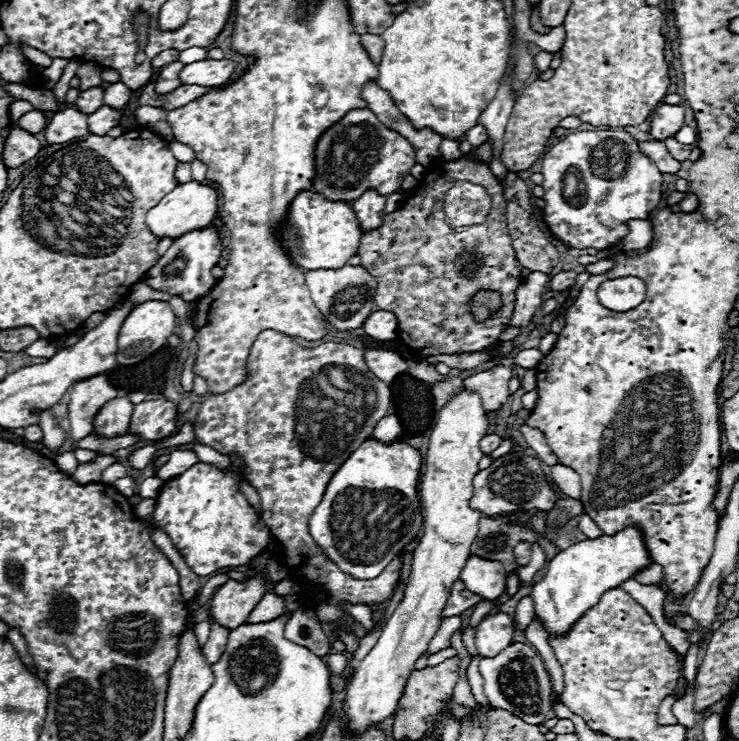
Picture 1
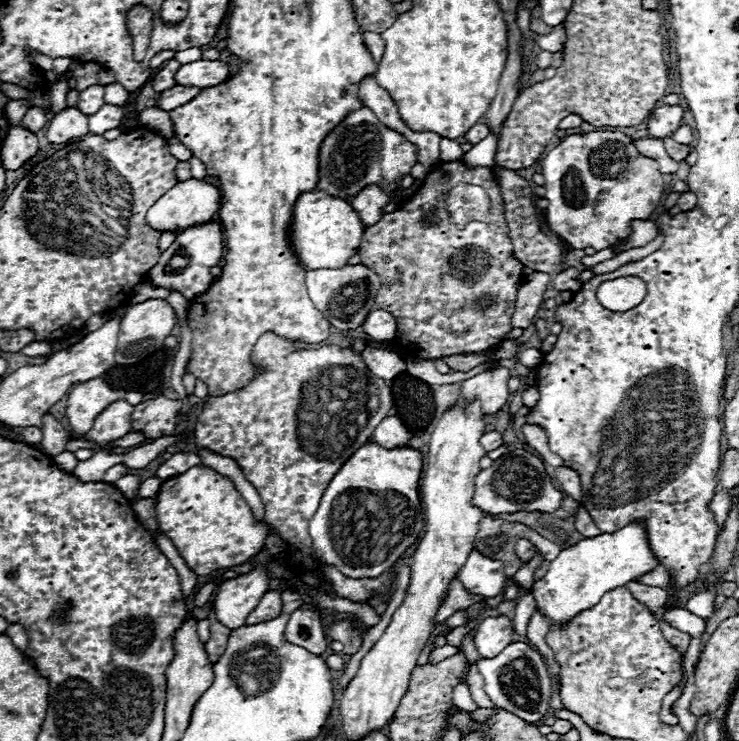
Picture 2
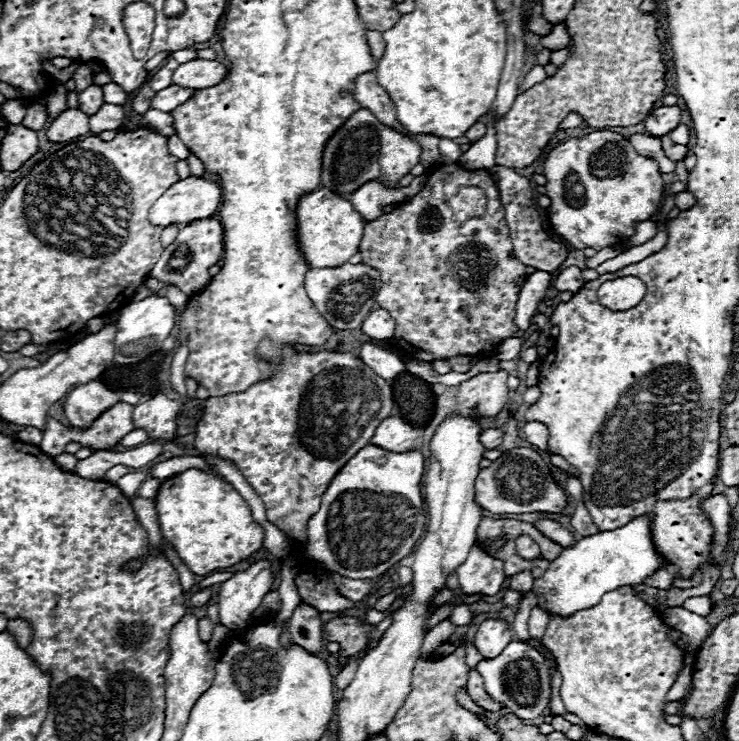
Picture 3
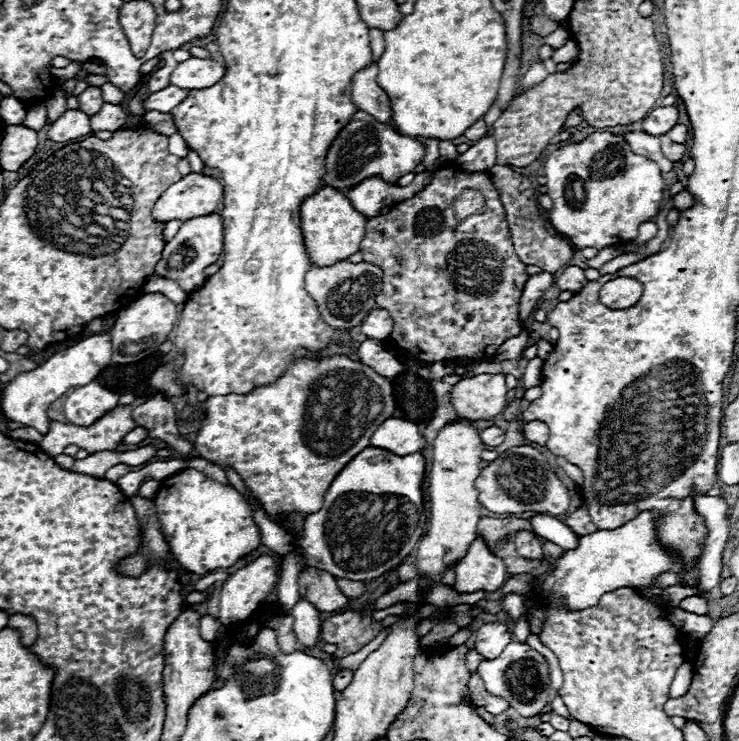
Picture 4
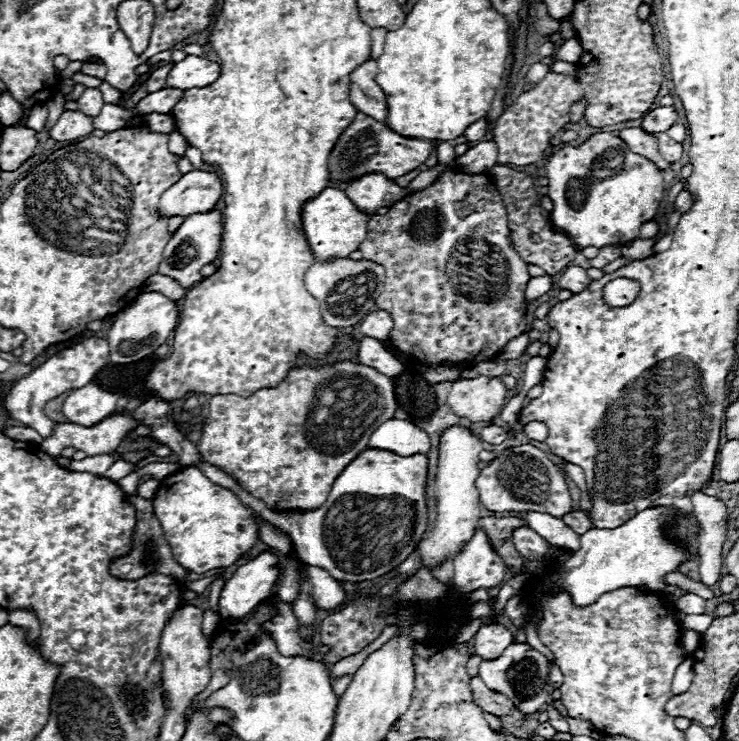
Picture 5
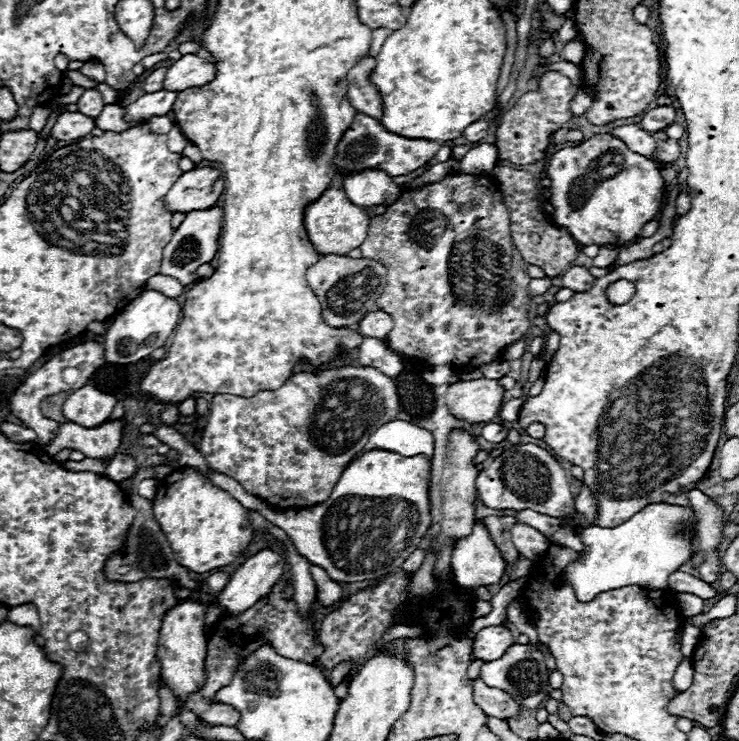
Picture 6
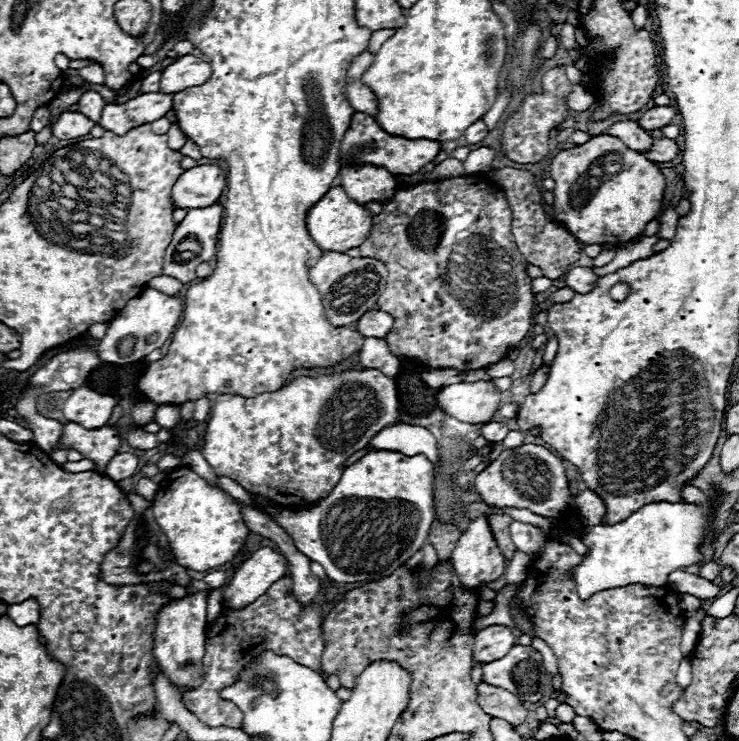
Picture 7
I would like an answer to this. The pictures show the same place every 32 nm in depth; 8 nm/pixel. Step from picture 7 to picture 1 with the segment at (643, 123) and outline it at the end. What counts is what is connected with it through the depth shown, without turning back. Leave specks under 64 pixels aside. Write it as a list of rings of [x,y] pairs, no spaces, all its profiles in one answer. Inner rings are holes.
[[[662,104],[652,112],[652,138],[654,140],[666,140],[668,136],[674,136],[684,126],[684,106],[672,106]]]

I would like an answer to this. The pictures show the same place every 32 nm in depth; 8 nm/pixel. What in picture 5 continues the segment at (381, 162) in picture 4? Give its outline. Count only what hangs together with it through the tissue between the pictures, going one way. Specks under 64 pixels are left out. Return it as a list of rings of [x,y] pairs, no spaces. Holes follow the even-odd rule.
[[[358,112],[352,120],[352,124],[340,134],[336,140],[330,158],[328,158],[328,170],[330,170],[330,184],[342,186],[350,180],[356,180],[370,172],[382,172],[386,178],[394,180],[398,176],[404,176],[412,170],[416,170],[430,154],[432,144],[416,138],[406,138],[396,132],[392,132],[386,124],[374,120],[372,116],[364,116],[364,112]]]

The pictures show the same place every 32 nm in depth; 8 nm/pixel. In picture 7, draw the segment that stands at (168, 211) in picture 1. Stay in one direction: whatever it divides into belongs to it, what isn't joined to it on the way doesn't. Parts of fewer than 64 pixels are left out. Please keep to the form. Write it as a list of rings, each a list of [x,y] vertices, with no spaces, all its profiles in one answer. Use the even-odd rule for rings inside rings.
[[[216,164],[194,166],[186,170],[172,188],[174,208],[206,208],[212,206],[226,188],[226,174]]]

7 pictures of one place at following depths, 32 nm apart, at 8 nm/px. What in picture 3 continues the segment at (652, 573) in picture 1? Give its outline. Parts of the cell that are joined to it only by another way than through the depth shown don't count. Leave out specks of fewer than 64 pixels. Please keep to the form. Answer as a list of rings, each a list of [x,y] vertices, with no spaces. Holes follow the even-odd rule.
[[[660,568],[652,576],[648,576],[646,586],[654,586],[654,588],[664,588],[666,590],[666,588],[672,586],[672,582],[674,582],[674,574],[668,572],[666,568]]]

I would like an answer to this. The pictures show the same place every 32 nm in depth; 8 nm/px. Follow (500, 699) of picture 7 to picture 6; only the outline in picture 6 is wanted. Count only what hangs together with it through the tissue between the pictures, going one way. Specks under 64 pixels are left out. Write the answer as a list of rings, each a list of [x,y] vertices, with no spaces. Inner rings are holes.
[[[480,678],[478,680],[472,680],[472,688],[474,688],[474,700],[476,700],[476,704],[488,716],[510,718],[510,716],[520,714],[520,706],[506,692],[486,686]]]

